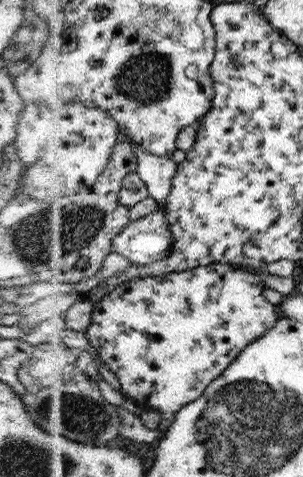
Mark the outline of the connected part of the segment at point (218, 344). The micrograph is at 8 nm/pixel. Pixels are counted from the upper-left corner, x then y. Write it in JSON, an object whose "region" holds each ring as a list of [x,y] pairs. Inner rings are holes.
{"region":[[[215,263],[207,266],[199,266],[196,269],[187,269],[182,273],[172,272],[168,275],[151,275],[145,278],[136,278],[125,281],[121,286],[118,286],[99,303],[96,303],[96,311],[92,325],[85,332],[88,340],[96,348],[98,354],[101,356],[105,364],[116,373],[120,379],[122,391],[129,400],[133,400],[137,405],[143,409],[153,408],[157,409],[162,414],[163,426],[161,432],[166,434],[170,432],[170,428],[177,420],[179,410],[184,406],[190,405],[201,398],[210,388],[211,384],[238,360],[238,356],[254,342],[257,342],[262,336],[269,333],[270,330],[278,324],[282,317],[281,305],[271,304],[265,296],[265,289],[267,286],[259,272],[243,272],[243,270],[233,267],[227,263]]]}

